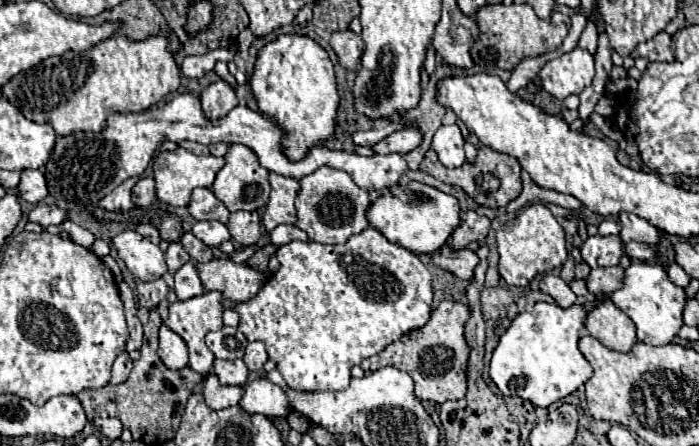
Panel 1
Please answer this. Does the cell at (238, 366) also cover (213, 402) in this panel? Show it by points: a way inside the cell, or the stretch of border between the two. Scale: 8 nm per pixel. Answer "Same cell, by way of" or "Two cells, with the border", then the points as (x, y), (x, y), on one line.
Two cells, with the border (212, 372), (219, 378), (221, 385), (244, 386)

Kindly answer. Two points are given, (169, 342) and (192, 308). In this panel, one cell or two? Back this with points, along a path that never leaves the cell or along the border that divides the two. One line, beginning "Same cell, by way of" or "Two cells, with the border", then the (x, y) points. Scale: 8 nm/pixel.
Two cells, with the border (164, 324), (171, 331), (177, 333), (187, 344), (188, 361)

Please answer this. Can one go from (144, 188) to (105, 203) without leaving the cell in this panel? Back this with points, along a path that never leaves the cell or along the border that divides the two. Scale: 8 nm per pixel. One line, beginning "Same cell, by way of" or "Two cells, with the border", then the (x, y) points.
Two cells, with the border (135, 207), (133, 200), (131, 199), (131, 189), (132, 186), (135, 185), (135, 183), (140, 179), (140, 176)

